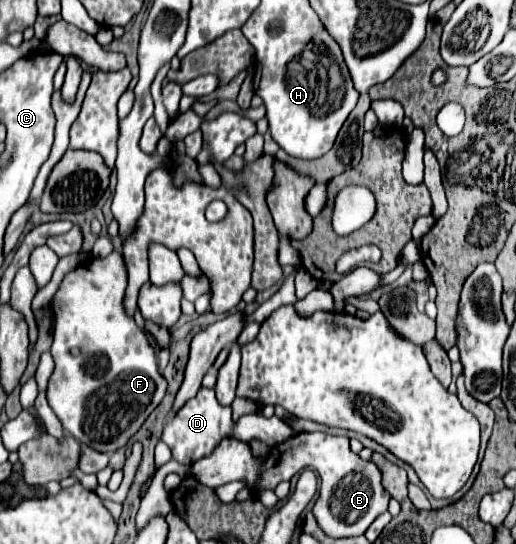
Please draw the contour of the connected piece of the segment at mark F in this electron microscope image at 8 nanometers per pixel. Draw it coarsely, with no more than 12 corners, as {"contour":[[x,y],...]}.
{"contour":[[112,251],[52,299],[46,399],[114,453],[166,393]]}

